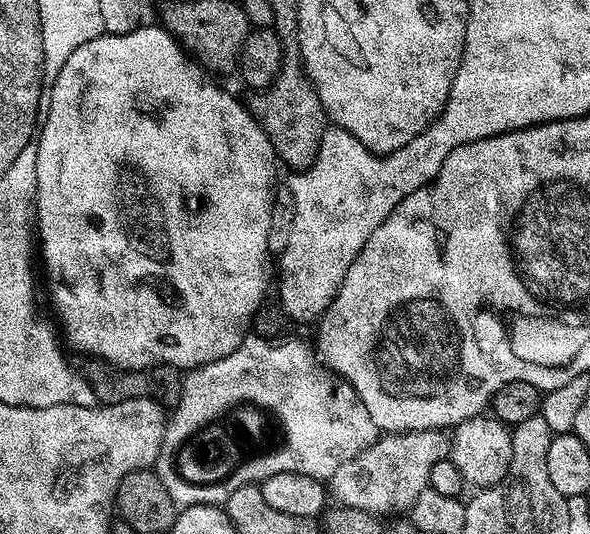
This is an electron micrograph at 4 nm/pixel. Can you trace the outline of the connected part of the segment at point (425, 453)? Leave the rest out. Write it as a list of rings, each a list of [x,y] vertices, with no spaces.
[[[440,429],[438,431],[401,431],[398,433],[387,433],[376,438],[369,449],[365,449],[353,461],[345,461],[337,473],[329,481],[329,491],[336,504],[361,509],[370,515],[387,517],[390,511],[395,513],[406,512],[417,501],[417,493],[421,493],[429,481],[429,469],[437,465],[437,461],[445,461],[451,453],[451,442],[448,432]]]

